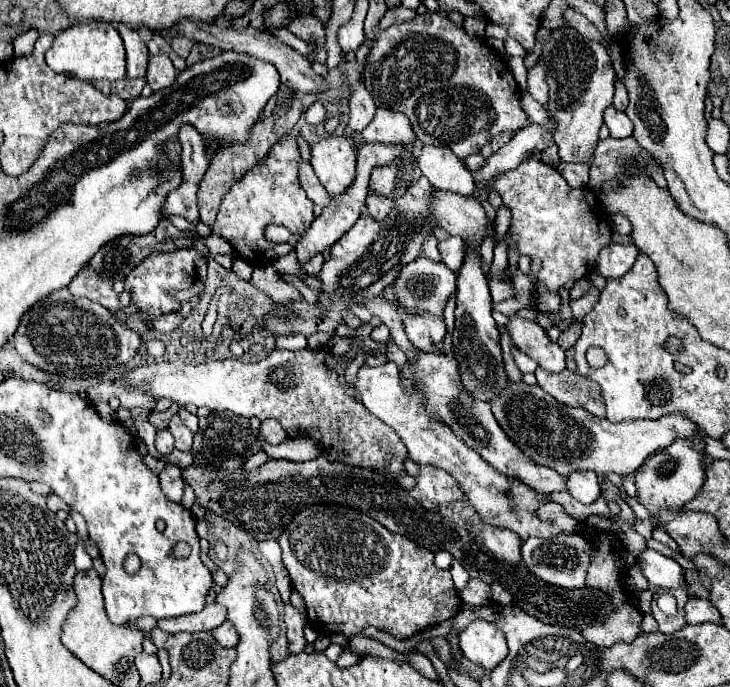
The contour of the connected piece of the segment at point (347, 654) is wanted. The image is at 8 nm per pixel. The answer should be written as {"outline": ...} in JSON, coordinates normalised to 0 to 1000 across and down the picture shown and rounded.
{"outline":[[[473,943],[473,946],[467,949],[467,955],[464,955],[464,961],[462,961],[459,967],[470,975],[470,972],[478,972],[478,969],[489,967],[489,964],[492,964],[492,958],[495,958],[495,952],[492,952],[492,949],[486,949],[484,943]]]}

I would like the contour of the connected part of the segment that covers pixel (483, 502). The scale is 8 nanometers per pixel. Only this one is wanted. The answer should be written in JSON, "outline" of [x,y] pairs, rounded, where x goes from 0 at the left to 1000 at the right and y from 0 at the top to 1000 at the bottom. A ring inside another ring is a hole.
{"outline":[[[530,527],[519,536],[508,536],[508,533],[497,530],[486,550],[486,568],[492,571],[497,591],[547,632],[547,638],[555,643],[560,667],[566,672],[601,678],[601,681],[612,684],[615,690],[621,690],[621,696],[637,713],[640,728],[656,745],[656,751],[662,757],[667,757],[678,766],[703,771],[714,783],[714,789],[719,789],[727,780],[752,783],[752,780],[760,780],[768,774],[766,766],[744,766],[744,760],[733,751],[733,742],[738,739],[738,725],[744,725],[744,719],[738,719],[733,713],[722,713],[711,699],[695,696],[692,690],[681,687],[651,655],[640,652],[612,617],[604,617],[585,606],[585,600],[579,597],[579,574],[574,574],[574,568],[568,568],[560,576],[549,565],[544,530]]]}

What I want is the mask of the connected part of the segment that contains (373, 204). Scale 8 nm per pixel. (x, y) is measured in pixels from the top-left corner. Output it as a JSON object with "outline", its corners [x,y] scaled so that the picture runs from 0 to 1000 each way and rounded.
{"outline":[[[505,282],[503,285],[503,306],[505,306],[505,314],[516,323],[527,320],[530,311],[541,303],[541,294],[533,291],[533,288],[525,288],[525,285],[516,285],[516,282]]]}

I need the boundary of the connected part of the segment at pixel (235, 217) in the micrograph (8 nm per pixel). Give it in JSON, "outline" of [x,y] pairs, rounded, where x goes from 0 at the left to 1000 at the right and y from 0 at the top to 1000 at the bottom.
{"outline":[[[390,198],[368,218],[366,230],[347,242],[330,262],[325,262],[303,291],[292,338],[311,349],[330,378],[344,381],[347,387],[377,381],[377,376],[385,376],[399,367],[399,358],[393,352],[388,355],[366,352],[363,329],[385,326],[393,335],[399,335],[399,341],[404,341],[410,335],[421,335],[432,320],[429,294],[410,271],[410,259],[404,253],[404,230],[410,230],[407,207],[401,198]]]}

